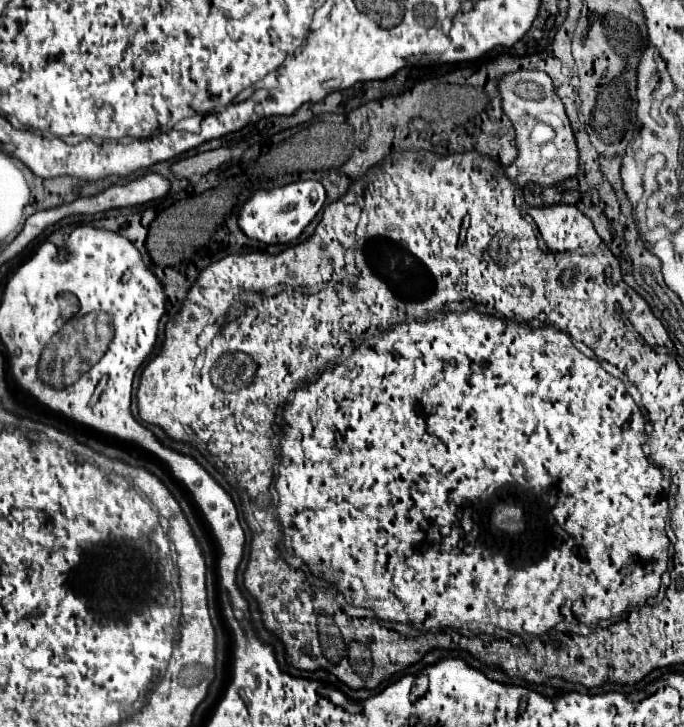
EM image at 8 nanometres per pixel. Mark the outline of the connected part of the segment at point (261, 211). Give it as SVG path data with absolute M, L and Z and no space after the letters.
M295 181L283 187L275 187L275 189L257 189L239 207L237 223L241 231L251 231L251 239L259 243L265 243L265 245L289 243L303 233L303 229L311 223L311 219L323 207L325 199L327 195L325 195L323 185L309 183L309 181Z

